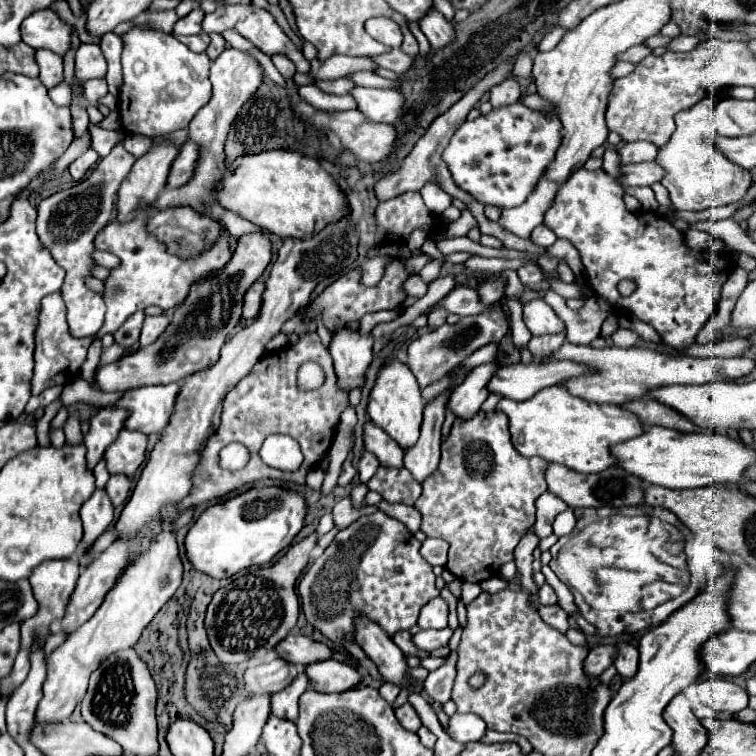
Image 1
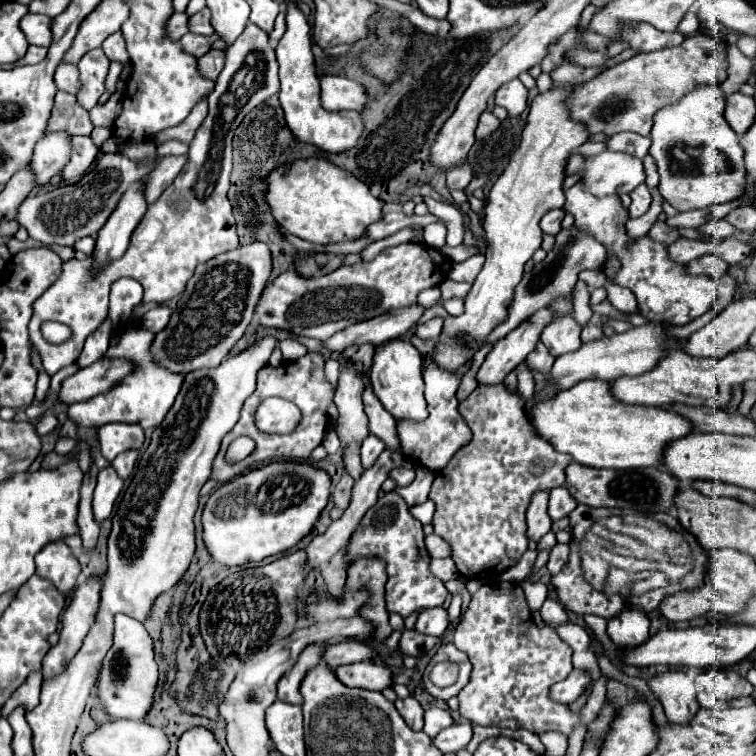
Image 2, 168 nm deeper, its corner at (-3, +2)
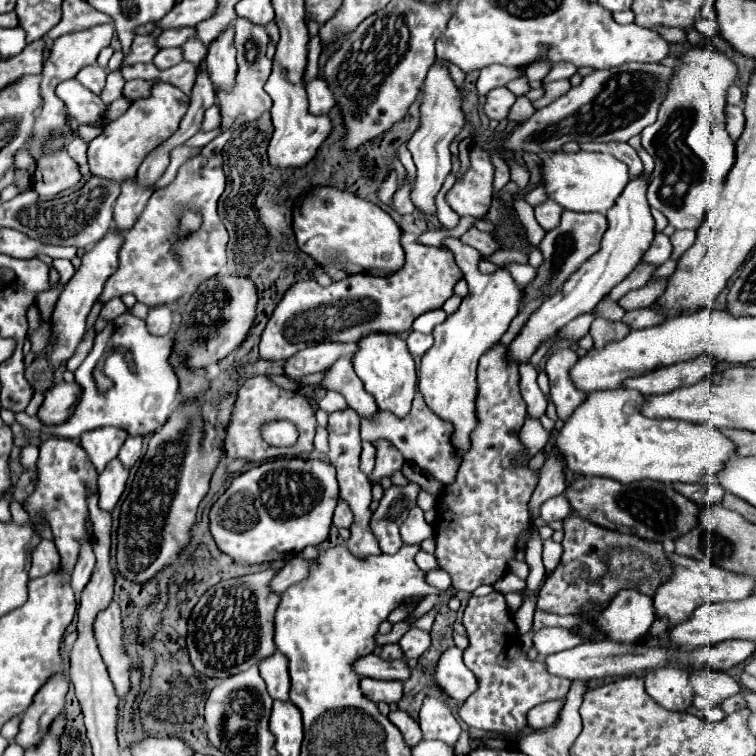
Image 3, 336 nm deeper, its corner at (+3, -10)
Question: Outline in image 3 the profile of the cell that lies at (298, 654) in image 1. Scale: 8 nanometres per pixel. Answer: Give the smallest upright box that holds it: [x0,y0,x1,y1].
[354,654,410,680]

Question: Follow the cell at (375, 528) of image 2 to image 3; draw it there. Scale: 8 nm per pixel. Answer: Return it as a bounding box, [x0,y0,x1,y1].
[372,482,420,554]

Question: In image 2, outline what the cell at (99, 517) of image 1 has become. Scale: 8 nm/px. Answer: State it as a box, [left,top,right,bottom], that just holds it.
[92,466,124,522]

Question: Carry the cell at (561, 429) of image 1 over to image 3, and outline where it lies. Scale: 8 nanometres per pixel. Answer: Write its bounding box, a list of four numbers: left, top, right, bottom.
[556,390,736,484]

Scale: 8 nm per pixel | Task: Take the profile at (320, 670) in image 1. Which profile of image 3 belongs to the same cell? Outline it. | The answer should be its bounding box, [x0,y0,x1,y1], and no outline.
[360,678,404,702]

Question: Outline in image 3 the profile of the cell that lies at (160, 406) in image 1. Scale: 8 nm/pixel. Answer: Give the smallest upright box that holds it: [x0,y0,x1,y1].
[16,310,178,440]

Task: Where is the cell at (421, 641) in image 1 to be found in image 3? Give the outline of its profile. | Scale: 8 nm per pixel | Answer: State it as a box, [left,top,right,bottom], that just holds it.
[376,644,402,660]

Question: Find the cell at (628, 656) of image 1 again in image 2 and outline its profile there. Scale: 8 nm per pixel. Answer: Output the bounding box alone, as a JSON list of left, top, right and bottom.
[608,608,650,648]

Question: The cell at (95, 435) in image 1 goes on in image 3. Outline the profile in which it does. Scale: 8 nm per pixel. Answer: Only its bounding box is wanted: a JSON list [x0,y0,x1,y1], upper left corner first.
[72,540,94,594]

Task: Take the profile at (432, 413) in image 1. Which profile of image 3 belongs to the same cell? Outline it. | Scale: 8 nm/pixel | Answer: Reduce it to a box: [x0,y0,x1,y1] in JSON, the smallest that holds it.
[400,506,434,544]

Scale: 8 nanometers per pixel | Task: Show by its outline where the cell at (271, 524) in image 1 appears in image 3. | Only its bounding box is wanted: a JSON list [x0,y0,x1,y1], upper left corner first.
[210,458,340,564]

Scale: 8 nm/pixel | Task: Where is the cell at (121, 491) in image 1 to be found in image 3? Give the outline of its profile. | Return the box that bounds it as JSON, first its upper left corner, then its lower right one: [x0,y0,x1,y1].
[118,436,144,468]

